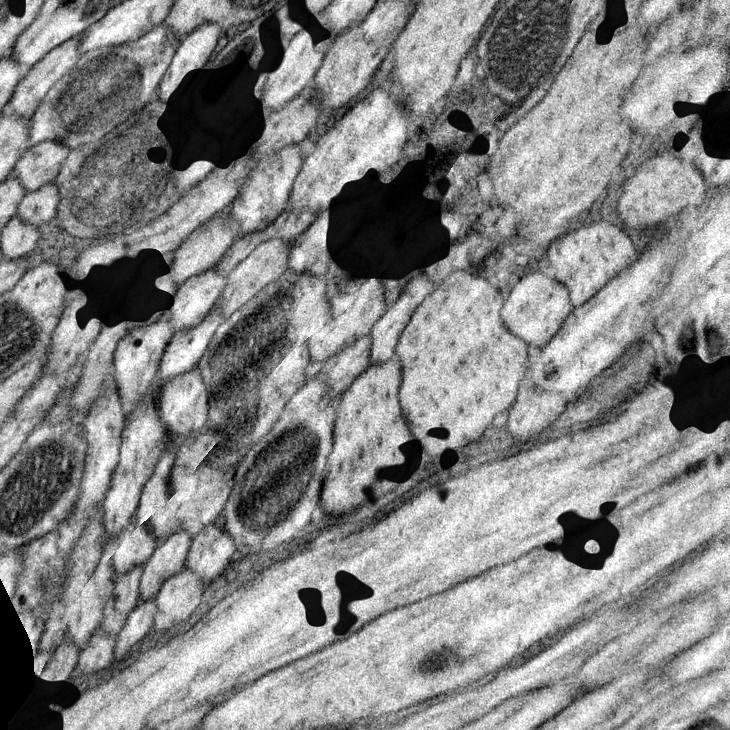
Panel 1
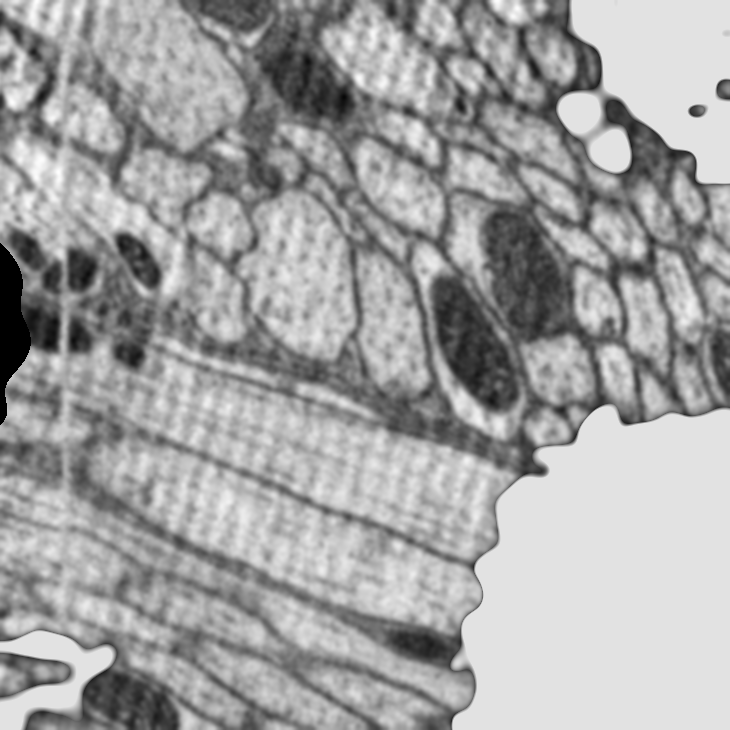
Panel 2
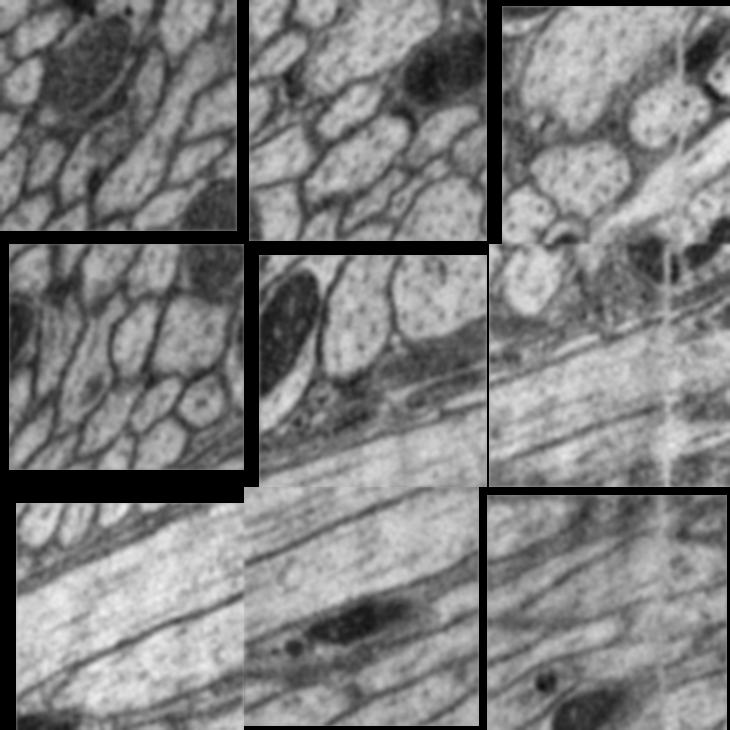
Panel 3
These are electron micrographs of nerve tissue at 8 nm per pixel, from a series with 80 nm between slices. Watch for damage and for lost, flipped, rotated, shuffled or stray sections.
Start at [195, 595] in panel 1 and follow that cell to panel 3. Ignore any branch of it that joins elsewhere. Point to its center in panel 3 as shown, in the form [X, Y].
[163, 445]

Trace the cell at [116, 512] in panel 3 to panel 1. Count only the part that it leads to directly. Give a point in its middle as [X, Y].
[136, 624]

